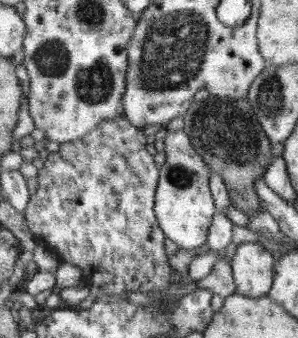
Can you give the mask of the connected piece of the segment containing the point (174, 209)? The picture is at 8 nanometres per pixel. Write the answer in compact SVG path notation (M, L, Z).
M185 129L168 131L164 141L164 152L166 159L160 168L154 209L166 238L175 243L178 248L193 250L203 244L208 244L211 225L218 211L210 189L213 170L209 168L202 154L197 152Z

